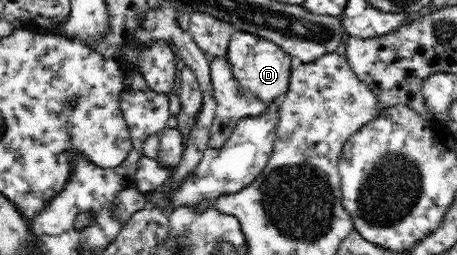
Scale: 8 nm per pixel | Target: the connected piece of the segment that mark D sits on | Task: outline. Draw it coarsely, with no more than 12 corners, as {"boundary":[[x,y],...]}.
{"boundary":[[242,31],[230,37],[234,77],[262,102],[288,90],[292,57]]}

